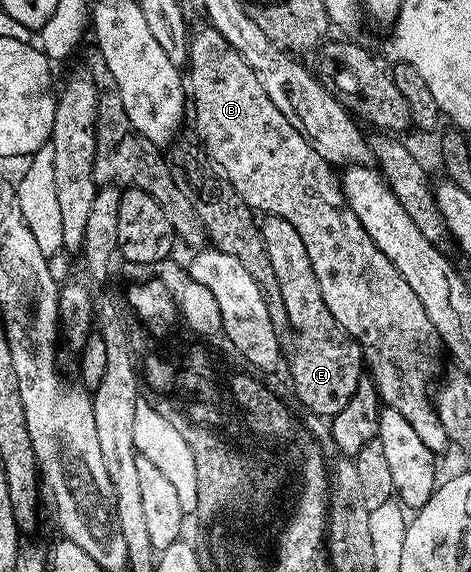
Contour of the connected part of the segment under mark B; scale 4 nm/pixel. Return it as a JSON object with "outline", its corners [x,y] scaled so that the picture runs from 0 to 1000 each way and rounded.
{"outline":[[[431,49],[418,58],[414,52],[403,65],[403,184],[416,189],[412,226],[425,236],[427,253],[537,369],[607,383],[607,390],[618,390],[624,404],[641,411],[684,523],[701,551],[709,551],[715,565],[764,601],[773,636],[803,677],[809,703],[822,713],[845,719],[845,726],[862,726],[887,767],[913,781],[919,795],[934,795],[943,783],[953,783],[955,773],[947,747],[938,747],[938,733],[930,733],[926,724],[913,680],[909,687],[909,671],[934,645],[938,598],[921,565],[913,565],[896,537],[896,523],[887,523],[870,495],[854,488],[854,474],[845,474],[845,467],[837,467],[837,460],[828,460],[828,453],[820,453],[820,446],[796,430],[762,388],[760,376],[739,360],[715,297],[684,278],[637,227],[624,224],[616,208],[582,187],[580,175],[565,166],[565,159],[556,159],[556,145],[548,145],[548,131],[531,124],[522,103],[514,103],[514,96],[505,96],[505,89],[497,89],[497,82],[488,82],[488,75],[480,75],[459,51]]]}

